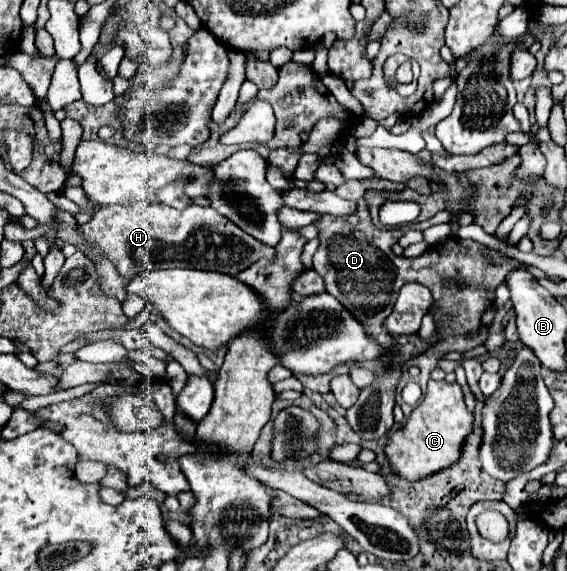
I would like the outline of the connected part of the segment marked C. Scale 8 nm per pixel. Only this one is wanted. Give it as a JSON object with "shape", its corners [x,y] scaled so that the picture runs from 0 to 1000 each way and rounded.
{"shape":[[[758,664],[755,688],[748,702],[727,720],[727,730],[705,755],[691,755],[684,762],[677,797],[691,818],[691,828],[716,842],[737,842],[797,818],[811,804],[822,765],[832,758],[832,737],[836,727],[818,709],[811,674]]]}

